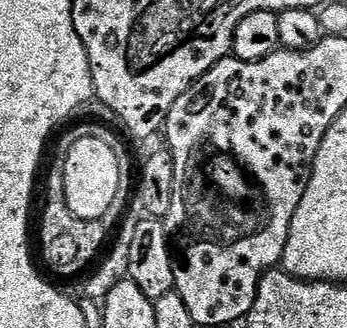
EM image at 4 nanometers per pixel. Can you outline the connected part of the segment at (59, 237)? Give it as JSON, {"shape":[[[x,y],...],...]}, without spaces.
{"shape":[[[57,156],[52,162],[52,171],[48,174],[48,203],[40,218],[40,250],[44,253],[45,264],[54,273],[72,278],[75,274],[83,275],[97,261],[96,253],[105,249],[104,241],[108,238],[108,230],[101,220],[82,220],[82,216],[74,216],[74,212],[70,212],[70,204],[66,204],[65,168],[64,157]]]}

